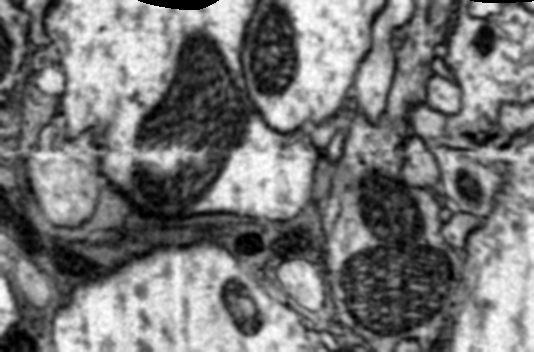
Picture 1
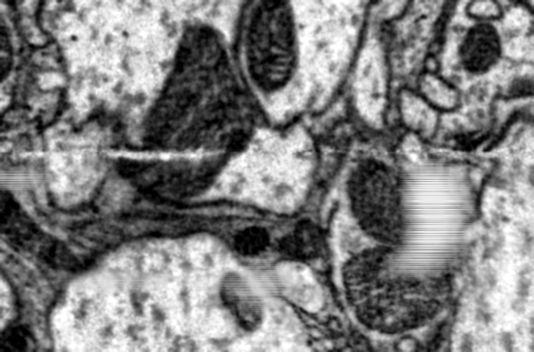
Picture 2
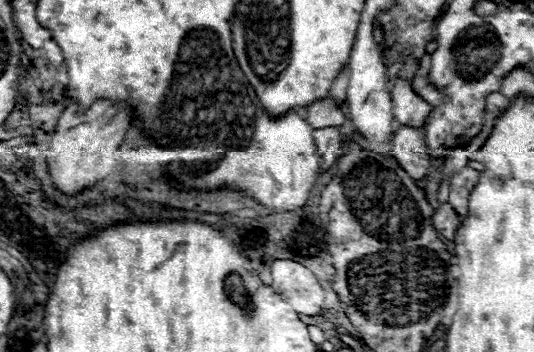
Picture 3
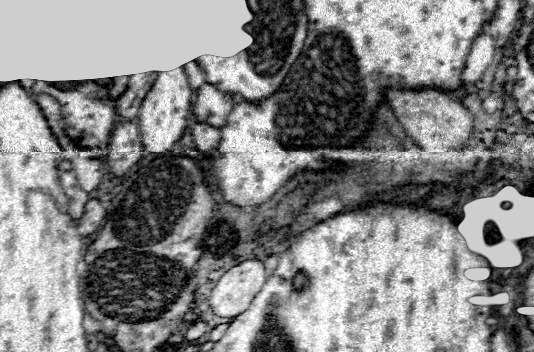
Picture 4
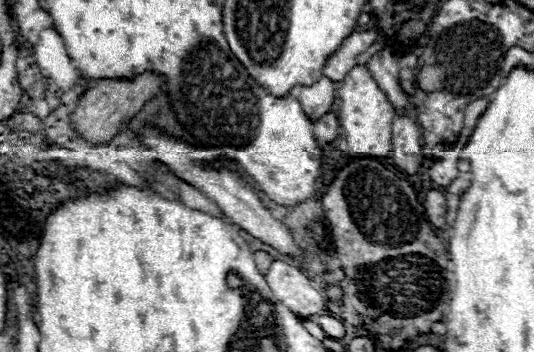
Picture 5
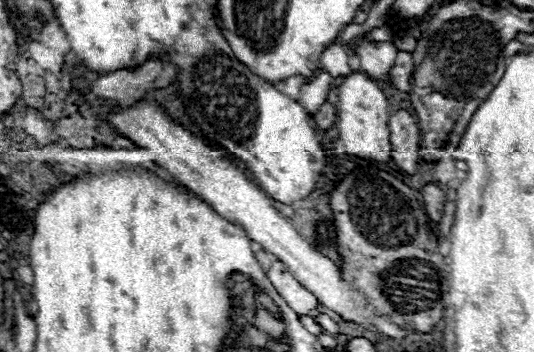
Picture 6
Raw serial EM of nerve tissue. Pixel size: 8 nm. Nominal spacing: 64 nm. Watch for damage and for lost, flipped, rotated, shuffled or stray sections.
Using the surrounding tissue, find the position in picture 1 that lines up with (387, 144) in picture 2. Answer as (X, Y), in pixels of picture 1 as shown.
(387, 144)

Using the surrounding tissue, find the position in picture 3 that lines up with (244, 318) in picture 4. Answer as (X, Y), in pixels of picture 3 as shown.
(289, 318)

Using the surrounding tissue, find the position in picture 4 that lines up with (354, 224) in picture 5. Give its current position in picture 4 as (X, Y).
(179, 224)

